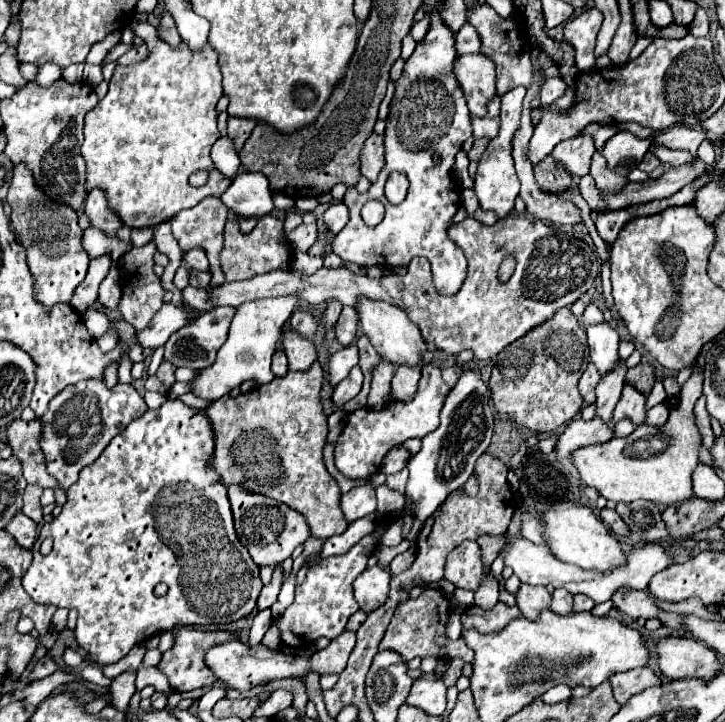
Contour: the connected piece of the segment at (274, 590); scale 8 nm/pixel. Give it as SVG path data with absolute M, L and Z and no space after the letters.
M278 566L276 572L274 572L274 578L270 584L266 584L258 596L258 610L266 610L270 608L274 602L276 602L276 596L280 592L280 586L282 586L282 568Z

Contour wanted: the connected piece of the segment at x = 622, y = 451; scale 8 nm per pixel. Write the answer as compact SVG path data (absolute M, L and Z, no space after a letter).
M694 366L692 376L686 380L678 396L678 406L670 410L666 424L640 424L630 436L612 438L606 444L588 446L574 452L572 462L578 468L582 482L586 486L594 486L606 500L612 502L632 502L644 498L656 504L672 506L690 500L694 496L692 472L700 464L698 454L702 448L702 434L694 416L694 404L700 394L702 372Z

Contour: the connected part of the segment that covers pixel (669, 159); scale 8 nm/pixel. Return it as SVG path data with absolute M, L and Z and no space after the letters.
M652 144L650 146L650 152L660 160L660 162L664 162L664 164L670 164L670 166L674 166L674 168L678 168L678 166L682 166L682 164L686 164L686 160L694 160L696 156L692 156L692 154L688 154L688 152L682 152L682 150L672 150L670 148L666 148L666 146L656 146L656 144Z

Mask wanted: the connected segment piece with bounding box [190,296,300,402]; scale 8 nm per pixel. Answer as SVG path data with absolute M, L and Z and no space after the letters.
M278 296L278 298L254 300L238 306L228 338L222 344L216 362L210 368L198 370L194 380L190 380L190 394L214 402L246 380L254 380L256 384L270 382L274 378L270 370L270 360L276 350L276 342L280 340L280 330L284 322L292 316L298 300L300 300L298 296Z

